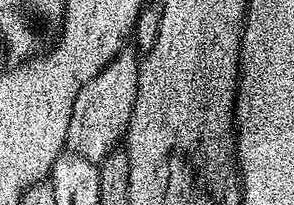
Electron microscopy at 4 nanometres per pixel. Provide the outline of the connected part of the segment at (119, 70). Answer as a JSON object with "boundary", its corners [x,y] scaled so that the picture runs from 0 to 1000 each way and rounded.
{"boundary":[[[429,239],[401,259],[282,434],[269,434],[269,473],[255,473],[255,512],[241,532],[241,610],[228,610],[221,712],[269,766],[296,766],[296,785],[333,800],[364,741],[388,732],[398,698],[429,673],[446,551],[459,532],[459,473],[473,415],[473,337],[480,288],[469,254]]]}

